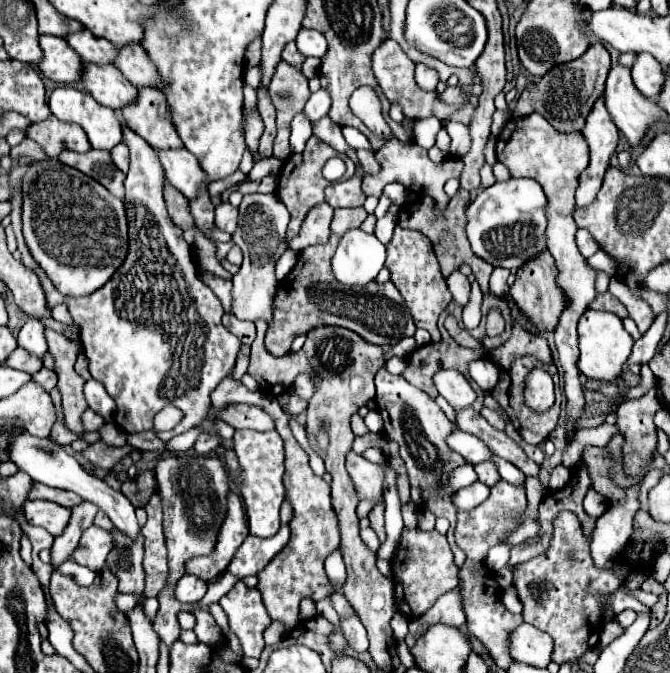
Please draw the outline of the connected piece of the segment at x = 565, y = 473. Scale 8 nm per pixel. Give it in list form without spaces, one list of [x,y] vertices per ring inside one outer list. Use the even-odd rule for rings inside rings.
[[[558,465],[552,471],[552,479],[550,479],[550,489],[560,489],[570,481],[570,469],[564,465]]]

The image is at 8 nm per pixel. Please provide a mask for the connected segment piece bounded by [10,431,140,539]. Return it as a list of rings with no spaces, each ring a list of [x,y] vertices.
[[[22,431],[22,433],[14,435],[14,439],[12,439],[10,459],[18,465],[18,469],[22,469],[24,473],[28,473],[34,481],[40,481],[40,483],[44,483],[48,487],[56,487],[56,489],[64,489],[64,491],[74,491],[82,499],[98,505],[110,517],[110,521],[114,523],[114,527],[122,529],[124,533],[128,533],[128,537],[134,539],[140,533],[140,527],[138,527],[132,503],[120,491],[114,491],[102,479],[90,475],[80,465],[80,461],[74,455],[66,453],[64,447],[58,445],[56,441],[52,441],[48,437],[46,439],[38,439],[38,437],[32,437],[30,433]]]

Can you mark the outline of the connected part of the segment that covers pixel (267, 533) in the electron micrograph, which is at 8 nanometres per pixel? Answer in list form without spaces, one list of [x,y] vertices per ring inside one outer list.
[[[238,429],[234,433],[234,453],[240,465],[240,495],[246,505],[248,527],[250,535],[256,537],[272,537],[280,529],[280,505],[284,501],[284,441],[278,437],[278,431],[252,431],[252,429]]]

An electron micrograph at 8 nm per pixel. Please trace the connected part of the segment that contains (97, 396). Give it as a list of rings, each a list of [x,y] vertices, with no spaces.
[[[90,379],[86,381],[84,385],[84,395],[86,395],[86,401],[88,401],[88,407],[94,409],[104,421],[112,421],[114,419],[114,409],[116,409],[116,403],[114,399],[106,393],[104,385]]]

